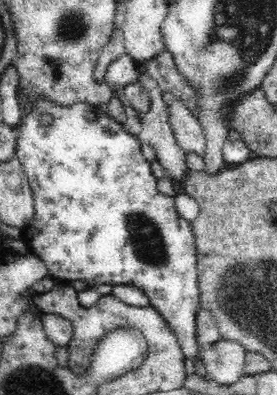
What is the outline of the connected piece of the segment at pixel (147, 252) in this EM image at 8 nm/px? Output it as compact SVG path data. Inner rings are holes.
M36 101L32 109L28 109L28 113L24 115L22 123L16 125L16 157L22 161L22 167L30 179L30 187L32 187L32 195L34 195L34 219L30 221L30 225L24 229L24 241L30 249L30 253L38 255L50 271L50 277L54 279L62 279L64 283L72 283L72 281L86 281L90 287L100 287L100 285L134 285L138 289L142 289L146 293L146 297L150 299L150 305L154 309L158 309L158 313L168 321L168 325L172 327L174 335L178 337L182 351L186 355L186 359L196 361L196 357L200 359L200 345L198 345L198 337L196 337L196 313L198 309L202 309L200 305L200 285L198 285L198 253L196 253L196 237L194 237L194 227L190 225L190 221L186 221L184 217L180 217L178 209L176 209L176 201L174 197L164 197L158 189L156 189L156 177L152 175L152 163L144 159L142 151L140 151L140 139L132 137L130 133L124 131L124 125L114 121L108 113L104 113L104 109L96 109L88 103L74 103L72 107L56 107L50 101ZM98 111L98 117L94 121L88 121L86 113L94 113Z

